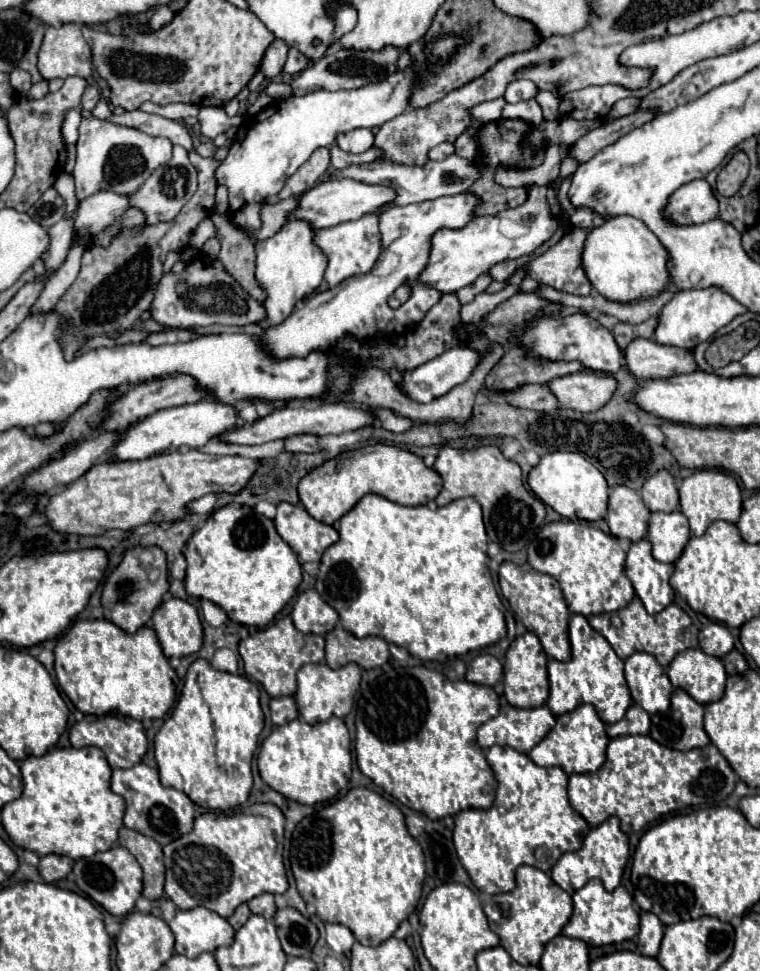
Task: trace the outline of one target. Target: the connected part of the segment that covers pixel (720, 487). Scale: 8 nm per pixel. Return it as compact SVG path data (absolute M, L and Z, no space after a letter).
M703 468L687 476L679 486L679 498L681 498L679 510L687 516L693 536L703 536L709 524L715 520L727 520L735 524L741 516L741 490L731 474L719 470Z

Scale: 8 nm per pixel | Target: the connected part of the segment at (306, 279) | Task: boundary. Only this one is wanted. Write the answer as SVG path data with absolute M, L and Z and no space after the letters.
M289 220L275 236L269 240L261 240L255 244L257 252L257 282L267 292L267 300L263 302L267 310L267 318L261 322L263 328L271 328L281 324L293 310L295 302L311 296L311 292L323 282L323 272L327 268L325 254L317 244L313 244L315 230L307 220Z

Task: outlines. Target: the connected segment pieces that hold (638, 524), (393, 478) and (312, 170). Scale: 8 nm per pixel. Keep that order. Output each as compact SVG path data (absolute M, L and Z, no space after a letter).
M625 486L611 488L607 524L615 538L627 538L631 542L641 540L647 534L649 514L639 492Z
M373 444L355 452L361 454L327 460L321 468L313 468L313 472L307 472L301 478L301 484L297 486L299 500L315 520L335 524L369 492L403 506L419 506L433 500L443 488L441 476L433 468L427 468L423 460L409 450L391 444Z
M327 148L315 150L313 156L285 182L283 190L277 196L269 198L267 202L277 204L279 200L285 200L285 198L289 198L293 194L301 194L301 192L309 190L327 172L327 168L329 168L329 150Z

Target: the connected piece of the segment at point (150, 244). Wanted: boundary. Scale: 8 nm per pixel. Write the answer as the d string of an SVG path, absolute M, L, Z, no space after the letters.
M195 150L189 152L191 164L199 172L199 188L195 196L183 206L183 210L177 214L173 222L161 222L157 226L145 226L141 232L137 228L123 230L113 238L109 246L89 246L83 252L81 258L81 270L77 280L71 284L71 288L65 292L65 296L57 302L55 312L69 318L73 322L73 328L67 330L67 334L61 338L63 350L67 358L73 358L73 352L79 348L79 344L85 338L107 334L111 336L117 330L129 330L131 324L145 312L153 300L155 286L159 278L163 276L163 260L169 250L183 250L189 242L189 236L193 228L207 218L215 208L215 170L221 164L221 160L215 158L203 158Z

